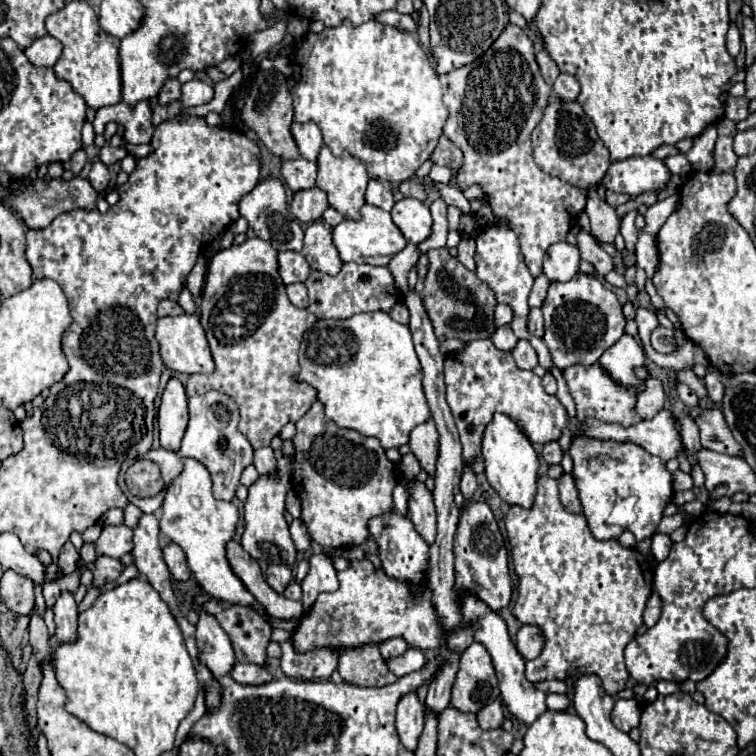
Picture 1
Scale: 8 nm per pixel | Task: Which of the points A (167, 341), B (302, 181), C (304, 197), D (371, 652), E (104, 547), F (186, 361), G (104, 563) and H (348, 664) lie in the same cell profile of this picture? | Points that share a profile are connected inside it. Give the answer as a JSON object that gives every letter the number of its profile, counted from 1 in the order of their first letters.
{"A":1,"B":2,"C":3,"D":4,"E":5,"F":1,"G":6,"H":4}

